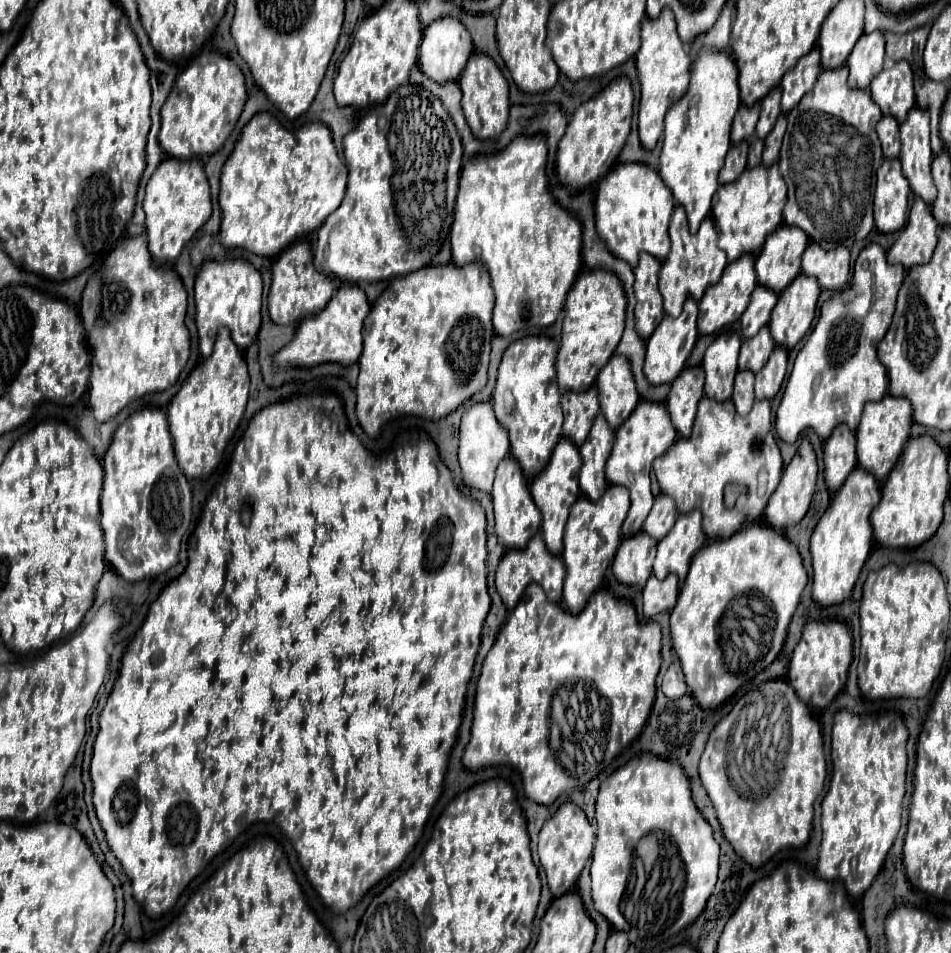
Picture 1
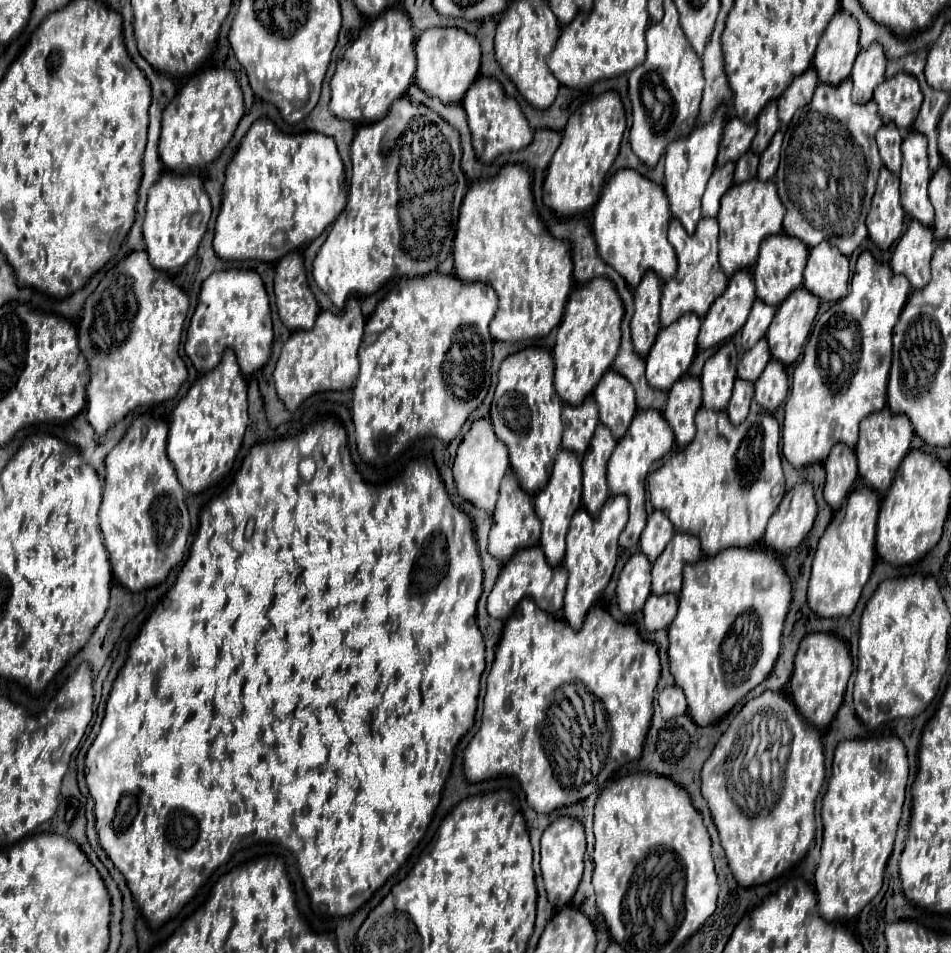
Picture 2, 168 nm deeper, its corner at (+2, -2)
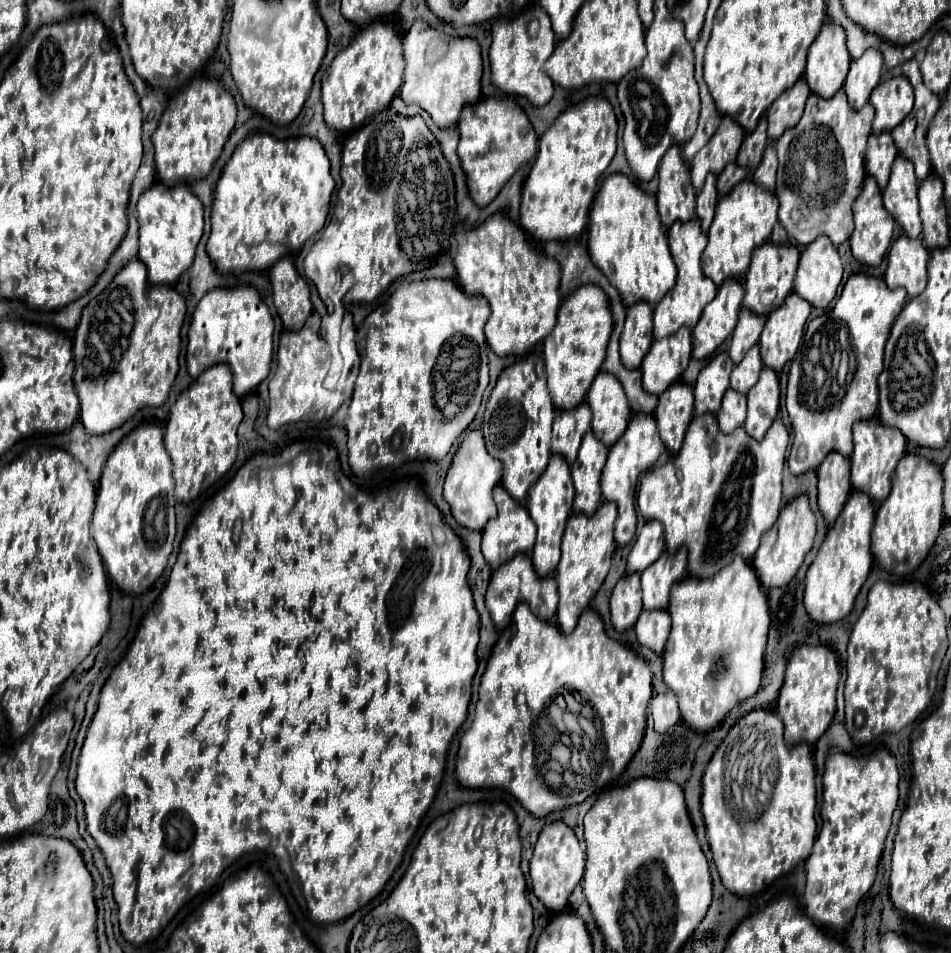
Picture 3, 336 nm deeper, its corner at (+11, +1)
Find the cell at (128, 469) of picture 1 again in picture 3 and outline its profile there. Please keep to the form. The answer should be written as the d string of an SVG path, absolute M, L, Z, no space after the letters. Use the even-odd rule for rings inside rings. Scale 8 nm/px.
M140 424L108 456L98 484L92 538L110 580L124 592L146 592L162 574L176 534L172 462L162 442L162 428Z

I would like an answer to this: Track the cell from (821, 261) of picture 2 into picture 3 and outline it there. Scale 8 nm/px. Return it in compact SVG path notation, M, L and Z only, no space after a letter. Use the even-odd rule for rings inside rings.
M820 236L802 250L794 292L816 308L828 308L842 280L842 264L834 244Z

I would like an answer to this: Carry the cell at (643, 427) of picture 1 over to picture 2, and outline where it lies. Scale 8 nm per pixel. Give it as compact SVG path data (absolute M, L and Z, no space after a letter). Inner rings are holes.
M653 409L639 411L625 433L625 437L617 443L613 457L609 459L609 489L615 495L625 495L629 499L629 523L619 535L619 545L623 549L637 549L639 537L645 529L647 513L645 513L645 481L649 469L655 461L663 459L673 447L673 431L669 429L665 417Z

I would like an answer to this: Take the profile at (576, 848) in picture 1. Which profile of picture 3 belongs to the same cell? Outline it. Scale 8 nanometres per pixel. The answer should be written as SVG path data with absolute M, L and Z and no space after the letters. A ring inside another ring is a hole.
M562 820L546 824L538 836L534 856L530 862L532 892L544 902L548 910L562 912L568 904L572 890L582 880L582 874L584 874L584 848L580 846L572 828L568 828Z

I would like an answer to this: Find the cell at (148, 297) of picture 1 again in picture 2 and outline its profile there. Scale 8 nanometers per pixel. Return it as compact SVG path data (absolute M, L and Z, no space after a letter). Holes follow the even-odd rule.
M143 249L119 261L87 297L79 321L79 349L89 363L87 421L97 435L121 421L135 407L163 403L177 395L187 379L187 367L179 355L189 297L167 273L147 263Z

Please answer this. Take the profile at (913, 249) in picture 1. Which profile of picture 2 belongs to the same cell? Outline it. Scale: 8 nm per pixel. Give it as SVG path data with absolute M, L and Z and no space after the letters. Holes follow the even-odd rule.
M911 221L895 247L891 269L895 275L905 275L913 289L923 289L931 277L931 255L933 231L919 221Z

